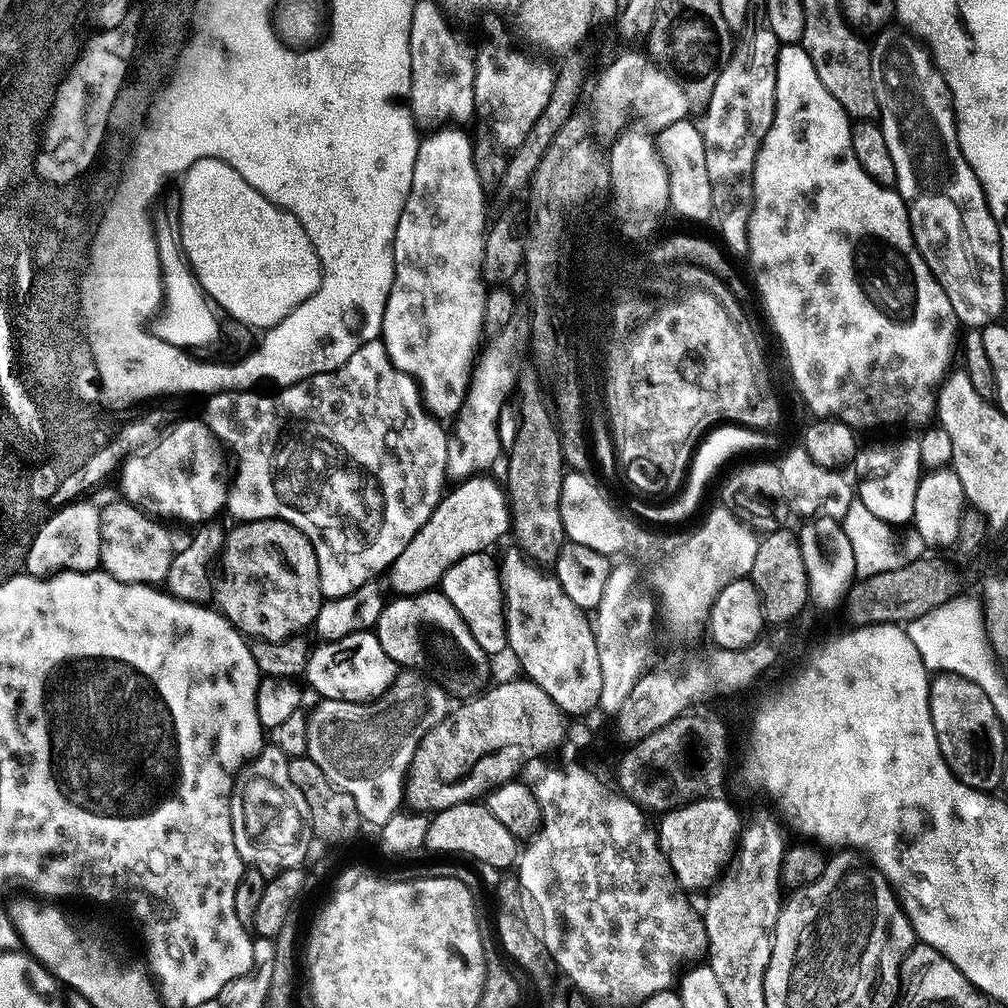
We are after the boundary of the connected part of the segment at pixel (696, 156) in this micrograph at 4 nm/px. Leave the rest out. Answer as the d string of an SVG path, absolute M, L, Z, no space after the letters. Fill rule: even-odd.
M685 118L666 126L655 137L654 145L668 175L668 199L671 207L681 208L688 220L712 220L712 187L710 174L706 174L704 133Z

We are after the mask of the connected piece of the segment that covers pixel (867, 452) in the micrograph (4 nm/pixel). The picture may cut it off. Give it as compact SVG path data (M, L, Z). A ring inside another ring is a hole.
M915 439L904 440L901 444L876 444L873 448L861 447L856 453L855 468L856 476L860 479L858 499L872 514L878 514L878 518L894 526L900 525L900 522L911 521L914 514L914 494L918 494L922 475Z

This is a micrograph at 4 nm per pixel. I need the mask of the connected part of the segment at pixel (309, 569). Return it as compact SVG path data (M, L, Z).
M250 520L240 522L235 525L237 528L227 533L226 539L222 545L222 560L224 556L224 581L218 584L218 600L220 596L219 609L223 612L224 617L234 625L245 637L263 638L269 642L279 642L285 638L291 637L299 628L315 625L316 615L322 603L320 594L320 575L318 574L318 558L314 554L314 546L293 524L287 524L285 520Z

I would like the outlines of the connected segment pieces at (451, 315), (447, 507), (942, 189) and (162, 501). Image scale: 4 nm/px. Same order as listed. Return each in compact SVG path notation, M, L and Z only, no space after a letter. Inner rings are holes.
M445 126L438 131L435 131L431 135L433 137L430 140L427 140L427 138L421 139L420 152L418 155L416 155L416 161L414 162L414 178L412 179L412 189L406 198L406 206L402 210L402 218L398 218L398 230L394 234L394 282L390 286L390 298L386 298L386 310L384 311L382 326L380 327L382 333L382 343L384 343L386 346L389 360L392 361L394 367L396 367L398 370L402 370L407 376L412 377L413 380L418 382L420 394L424 401L424 407L427 408L428 411L437 418L445 418L444 416L448 416L448 418L455 417L461 406L464 405L464 396L468 392L469 382L472 381L472 370L474 365L477 363L476 351L479 350L480 339L482 339L484 336L484 316L487 317L490 312L487 308L488 292L486 291L486 287L484 288L484 286L486 286L486 279L484 275L484 241L486 233L486 220L484 222L484 201L486 201L486 195L482 190L482 186L479 185L478 174L475 173L474 158L472 157L473 141L470 139L470 137L468 138L466 133L459 132L459 130L456 128L459 127Z
M473 477L459 481L456 488L441 496L438 506L430 514L430 518L410 538L406 550L398 554L386 577L392 583L396 596L416 596L420 592L435 589L440 579L446 574L454 562L466 558L466 554L483 552L491 549L495 540L500 540L510 532L510 505L506 492L487 477Z
M888 30L883 34L877 35L875 37L875 40L877 39L876 44L874 40L874 43L871 45L872 63L874 65L872 76L876 80L876 93L878 94L878 106L880 107L878 123L882 134L886 138L886 146L890 150L890 158L894 158L894 174L896 175L894 187L899 192L904 203L908 205L908 217L910 218L910 226L914 234L914 242L921 254L924 255L924 261L930 266L932 273L936 275L936 281L942 286L942 290L946 290L946 298L950 298L950 306L954 306L954 314L957 321L968 330L982 329L988 324L997 323L1003 317L1000 315L1004 312L1004 272L1006 272L1006 266L1002 262L1000 228L996 224L995 218L990 214L988 203L984 197L984 191L974 174L974 170L970 170L970 166L960 149L960 143L956 137L956 113L952 111L952 95L948 92L948 83L945 82L942 74L936 69L936 65L933 64L924 45L913 39L911 35L903 35L895 36L892 30Z
M203 419L184 420L172 425L147 449L145 456L129 455L120 472L123 499L139 505L140 500L153 500L160 512L189 520L192 526L211 521L219 508L225 507L230 485L230 468L224 465L222 441L213 435Z

